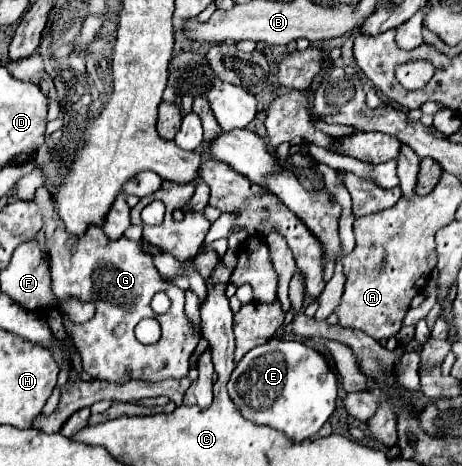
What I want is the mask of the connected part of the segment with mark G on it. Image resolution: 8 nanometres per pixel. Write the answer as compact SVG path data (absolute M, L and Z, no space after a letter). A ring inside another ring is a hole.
M57 220L55 240L49 252L51 260L51 286L57 300L63 304L69 298L81 302L93 302L97 312L87 322L73 322L61 312L63 328L81 354L83 370L95 380L107 382L129 382L149 380L159 382L165 378L183 378L189 372L189 356L200 338L190 332L193 327L185 318L185 295L171 282L161 276L153 264L153 254L143 250L145 240L109 240L101 228L91 226L83 238L67 236L61 222ZM163 290L171 301L167 314L157 316L149 302L155 292ZM143 318L155 318L161 324L161 338L155 344L141 344L135 338L135 326ZM121 326L125 330L121 332Z

